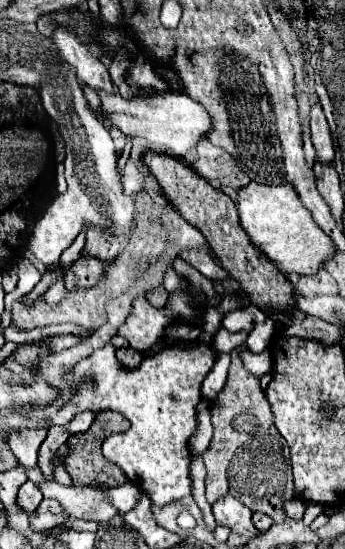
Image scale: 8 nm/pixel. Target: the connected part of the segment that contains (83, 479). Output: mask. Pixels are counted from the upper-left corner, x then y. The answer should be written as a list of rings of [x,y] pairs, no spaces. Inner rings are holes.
[[[100,411],[96,417],[94,417],[94,423],[90,425],[88,431],[84,433],[76,433],[72,435],[72,439],[68,441],[68,455],[64,459],[64,467],[66,471],[70,473],[74,485],[84,485],[84,483],[100,483],[104,487],[120,487],[124,485],[128,479],[124,475],[124,471],[120,467],[116,467],[112,461],[108,461],[104,455],[102,455],[102,441],[116,433],[114,431],[114,421],[112,419],[120,419],[120,415],[116,411]]]

